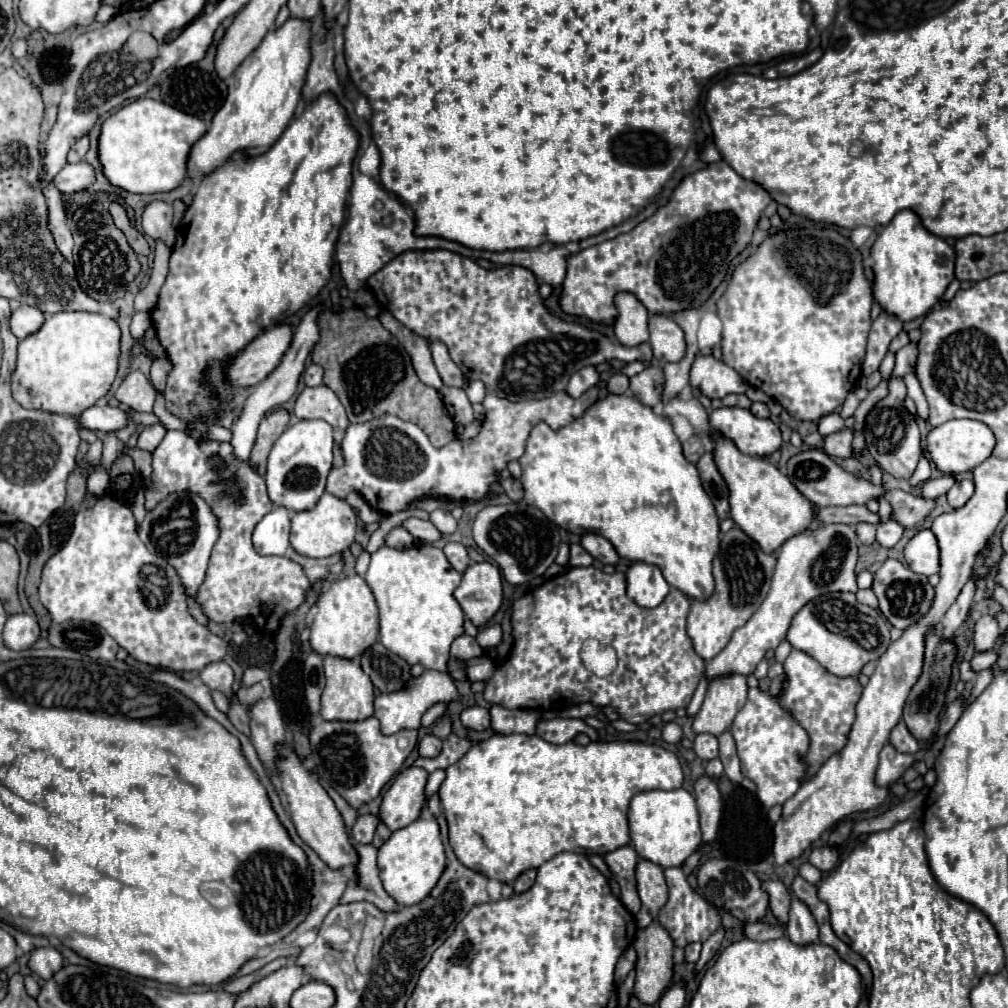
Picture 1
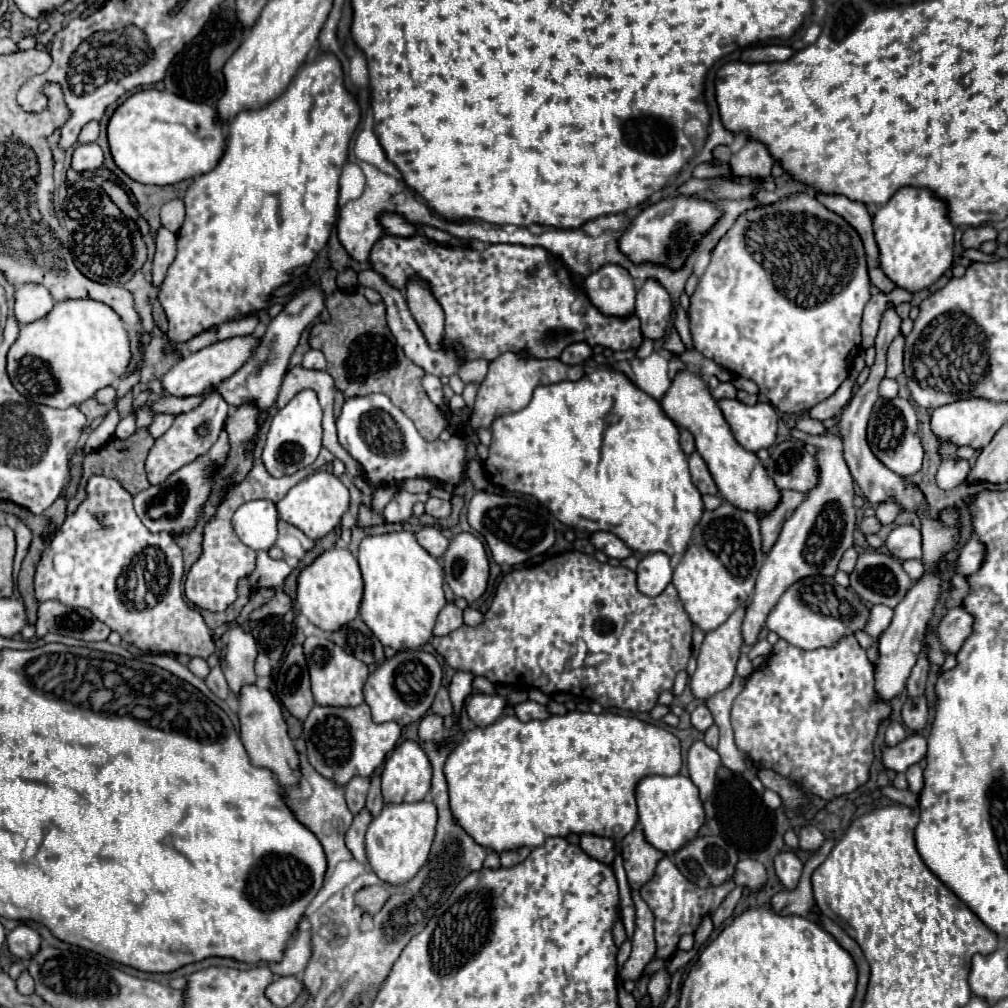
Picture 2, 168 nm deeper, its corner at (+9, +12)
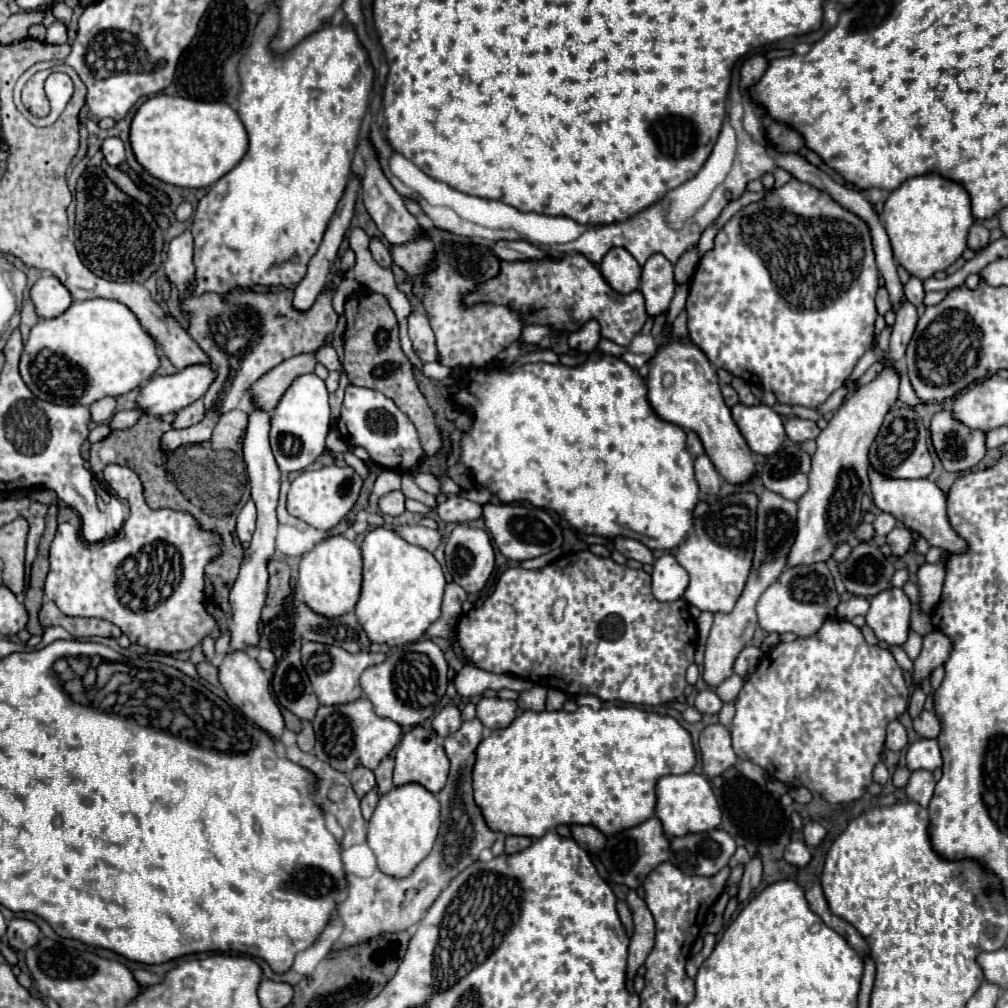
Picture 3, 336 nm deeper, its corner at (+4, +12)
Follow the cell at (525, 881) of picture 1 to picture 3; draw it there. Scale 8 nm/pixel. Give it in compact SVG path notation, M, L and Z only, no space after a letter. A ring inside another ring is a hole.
M508 836L506 838L506 854L520 852L522 848L528 848L530 844L532 844L532 840L526 836Z

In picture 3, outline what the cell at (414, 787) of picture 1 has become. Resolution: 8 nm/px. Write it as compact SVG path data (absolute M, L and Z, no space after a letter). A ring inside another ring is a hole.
M414 726L398 744L394 760L396 760L396 768L394 768L394 786L402 786L408 782L418 782L424 788L428 788L430 792L438 794L444 784L446 784L446 776L448 776L448 756L444 752L442 746L444 738L438 736L430 726Z

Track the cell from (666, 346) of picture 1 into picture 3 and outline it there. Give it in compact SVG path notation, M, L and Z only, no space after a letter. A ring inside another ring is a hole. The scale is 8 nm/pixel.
M654 254L642 266L640 292L646 300L646 310L650 316L658 316L668 310L674 296L674 264L664 254Z

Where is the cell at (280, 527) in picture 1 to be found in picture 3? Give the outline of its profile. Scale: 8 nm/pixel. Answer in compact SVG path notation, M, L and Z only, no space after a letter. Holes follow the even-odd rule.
M248 500L246 506L238 514L238 520L236 520L236 534L238 534L242 544L250 542L254 528L256 528L256 506L252 500Z

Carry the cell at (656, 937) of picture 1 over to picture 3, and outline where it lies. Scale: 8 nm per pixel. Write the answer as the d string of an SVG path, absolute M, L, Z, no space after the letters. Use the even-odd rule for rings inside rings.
M634 890L628 892L626 904L628 904L628 908L632 912L632 920L634 920L634 934L632 934L630 946L628 946L628 972L626 974L630 980L634 980L636 970L644 964L646 956L654 948L654 918L650 916L650 910L646 908L644 900L638 898L638 894Z

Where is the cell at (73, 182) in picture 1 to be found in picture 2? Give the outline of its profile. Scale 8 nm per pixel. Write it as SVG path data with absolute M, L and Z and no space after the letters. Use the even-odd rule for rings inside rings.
M81 144L75 148L71 158L71 168L75 172L89 172L97 170L103 164L103 152L97 144Z

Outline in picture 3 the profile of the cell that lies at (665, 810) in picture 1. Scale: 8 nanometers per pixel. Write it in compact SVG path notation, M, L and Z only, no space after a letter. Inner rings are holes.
M688 772L682 776L664 776L660 778L656 792L658 792L656 816L662 820L666 834L686 836L692 832L708 832L720 826L720 820L722 820L720 806L712 792L710 780L704 774Z

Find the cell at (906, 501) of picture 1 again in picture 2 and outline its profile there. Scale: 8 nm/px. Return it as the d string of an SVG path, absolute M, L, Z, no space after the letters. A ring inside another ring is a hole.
M885 500L885 502L877 504L877 514L875 516L879 518L881 524L891 524L897 518L899 512L901 512L901 504L897 500Z

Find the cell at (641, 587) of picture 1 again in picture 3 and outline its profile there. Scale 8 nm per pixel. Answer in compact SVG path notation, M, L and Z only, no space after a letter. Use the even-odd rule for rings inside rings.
M666 554L654 562L652 592L660 602L674 602L684 598L688 580L690 580L688 572L676 562L674 556Z

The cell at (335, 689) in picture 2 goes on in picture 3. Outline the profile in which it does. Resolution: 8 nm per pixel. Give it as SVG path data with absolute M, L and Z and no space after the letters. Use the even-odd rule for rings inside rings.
M304 642L302 644L302 666L306 666L308 678L312 682L314 694L318 696L320 704L324 706L332 706L332 704L346 704L346 702L354 702L362 696L362 688L360 688L360 674L374 664L380 664L382 660L386 660L384 652L372 654L372 652L356 652L350 654L344 648L338 646L326 646L326 644L318 644L318 642Z

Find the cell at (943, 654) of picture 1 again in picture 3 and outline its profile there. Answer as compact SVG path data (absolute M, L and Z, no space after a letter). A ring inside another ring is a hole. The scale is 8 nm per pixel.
M920 712L920 716L914 720L914 730L922 738L938 738L940 734L940 720L934 712Z

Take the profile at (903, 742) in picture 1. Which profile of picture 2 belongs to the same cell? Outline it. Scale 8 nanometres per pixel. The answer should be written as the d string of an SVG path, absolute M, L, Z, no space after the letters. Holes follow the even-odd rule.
M891 722L885 732L885 744L899 744L901 740L905 740L905 736L907 736L905 726L901 722Z

